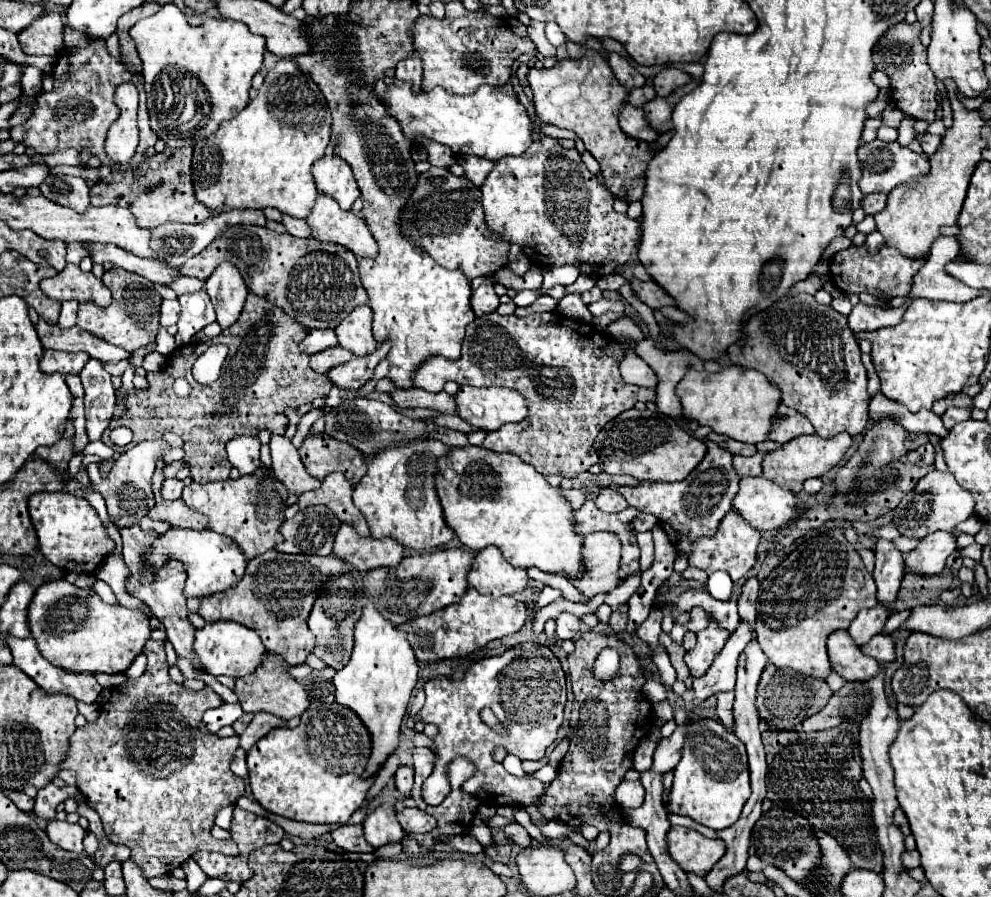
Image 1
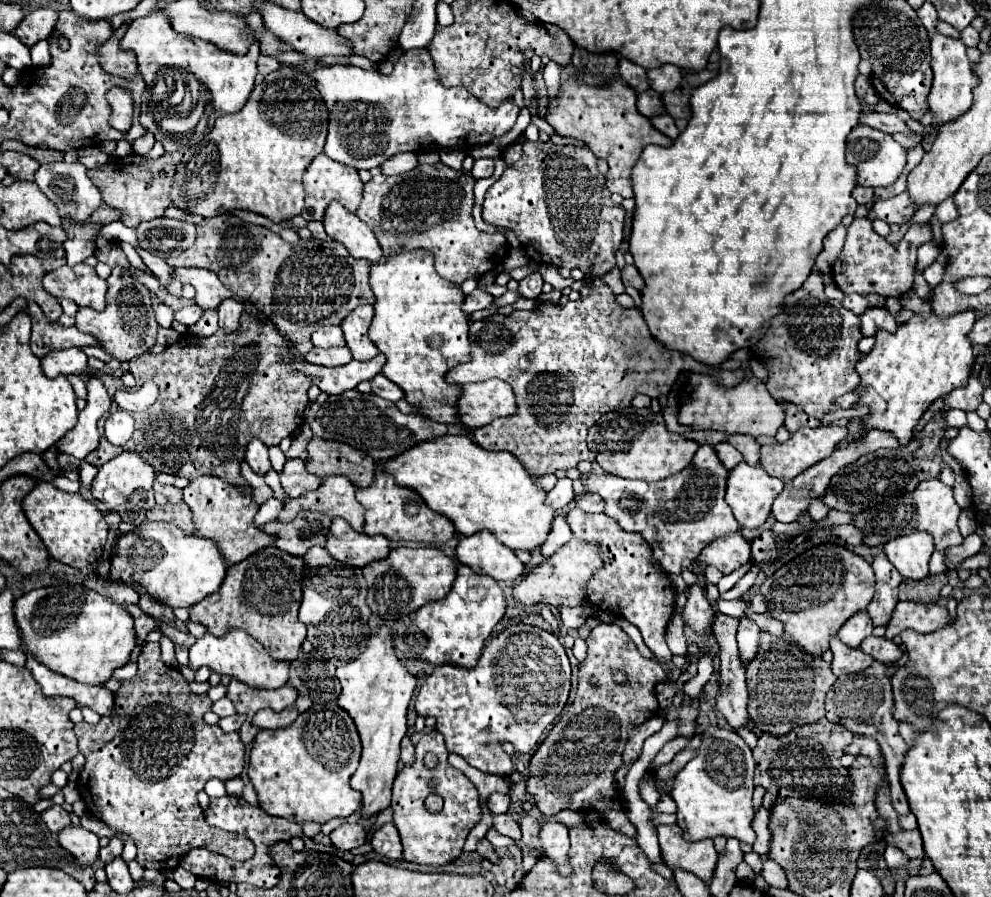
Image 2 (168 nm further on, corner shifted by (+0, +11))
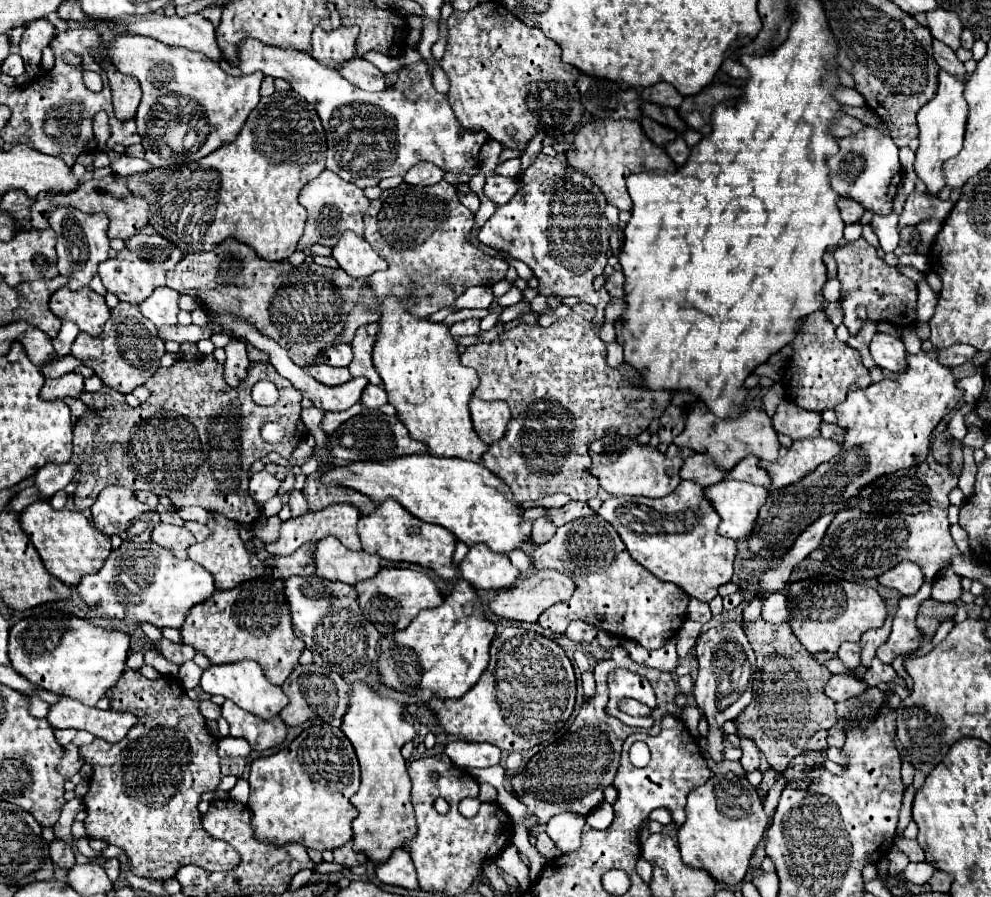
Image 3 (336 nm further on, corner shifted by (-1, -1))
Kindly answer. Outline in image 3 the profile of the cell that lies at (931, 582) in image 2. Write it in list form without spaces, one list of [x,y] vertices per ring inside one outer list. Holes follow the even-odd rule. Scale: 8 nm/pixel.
[[[927,599],[921,603],[917,611],[917,625],[925,635],[935,635],[937,627],[943,619],[955,615],[955,603],[941,603],[935,599]]]

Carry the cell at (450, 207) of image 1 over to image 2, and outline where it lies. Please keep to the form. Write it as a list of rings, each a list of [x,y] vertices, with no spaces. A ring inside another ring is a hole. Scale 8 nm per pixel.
[[[442,163],[416,165],[412,171],[394,177],[376,173],[364,185],[364,199],[356,215],[372,227],[384,257],[424,249],[436,259],[436,271],[440,277],[462,285],[466,279],[478,279],[484,273],[496,271],[510,251],[510,245],[502,233],[490,235],[474,227],[474,185],[474,177],[466,177],[464,173]]]

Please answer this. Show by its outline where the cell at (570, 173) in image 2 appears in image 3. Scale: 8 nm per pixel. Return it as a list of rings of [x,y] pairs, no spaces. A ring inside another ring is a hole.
[[[539,153],[523,171],[521,189],[507,205],[499,205],[479,231],[483,245],[503,249],[511,257],[527,263],[541,281],[539,293],[579,297],[595,305],[599,317],[611,295],[605,287],[593,291],[595,277],[603,275],[609,255],[609,235],[613,227],[605,217],[607,199],[599,187],[581,171],[569,167],[563,153],[549,157]]]

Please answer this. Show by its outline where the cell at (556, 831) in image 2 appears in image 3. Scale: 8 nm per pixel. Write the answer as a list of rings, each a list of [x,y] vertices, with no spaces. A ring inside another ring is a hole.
[[[559,813],[549,819],[547,835],[561,849],[561,853],[571,853],[581,845],[581,829],[585,825],[585,817],[575,813]]]

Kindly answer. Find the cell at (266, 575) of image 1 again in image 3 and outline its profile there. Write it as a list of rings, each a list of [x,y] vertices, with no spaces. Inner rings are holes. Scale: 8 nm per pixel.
[[[267,577],[245,581],[227,591],[215,591],[211,601],[195,605],[181,627],[181,641],[205,653],[211,663],[253,659],[275,685],[285,683],[295,665],[299,665],[299,655],[305,649],[303,641],[293,633],[285,581]]]

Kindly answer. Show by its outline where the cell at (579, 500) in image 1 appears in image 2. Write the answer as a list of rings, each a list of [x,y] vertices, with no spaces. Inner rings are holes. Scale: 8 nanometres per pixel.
[[[560,479],[556,487],[546,495],[546,505],[558,509],[564,509],[568,503],[572,503],[574,491],[572,491],[572,481],[570,479]]]

